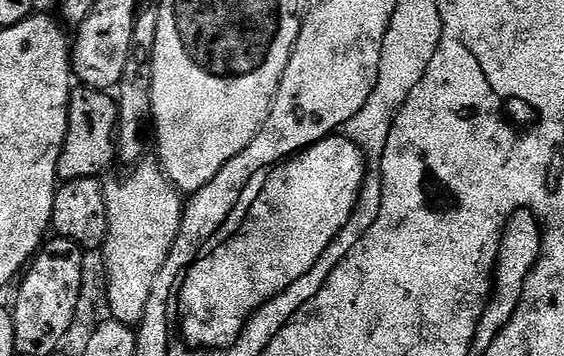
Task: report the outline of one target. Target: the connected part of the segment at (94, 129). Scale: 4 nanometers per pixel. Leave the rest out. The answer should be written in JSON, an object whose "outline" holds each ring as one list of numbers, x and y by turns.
{"outline":[[73,87,68,103,68,129,62,154,58,158,57,177,61,181,78,178,96,178,111,166,116,154,116,124,120,121,120,112,116,109,115,99,108,92,99,92,97,88]]}

